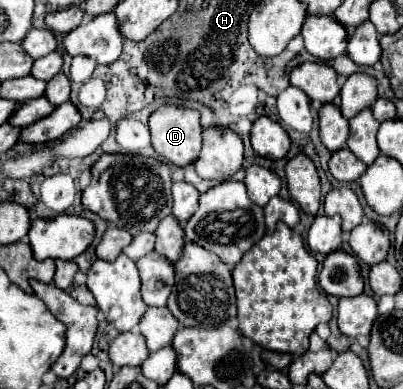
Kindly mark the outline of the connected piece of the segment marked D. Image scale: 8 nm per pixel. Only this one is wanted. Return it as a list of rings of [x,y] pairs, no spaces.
[[[163,103],[161,107],[157,107],[149,115],[149,129],[151,129],[153,149],[163,159],[175,163],[177,167],[191,165],[199,157],[199,151],[201,151],[201,131],[203,131],[203,127],[201,127],[199,119],[201,119],[201,115],[195,109],[187,109],[187,107]]]

